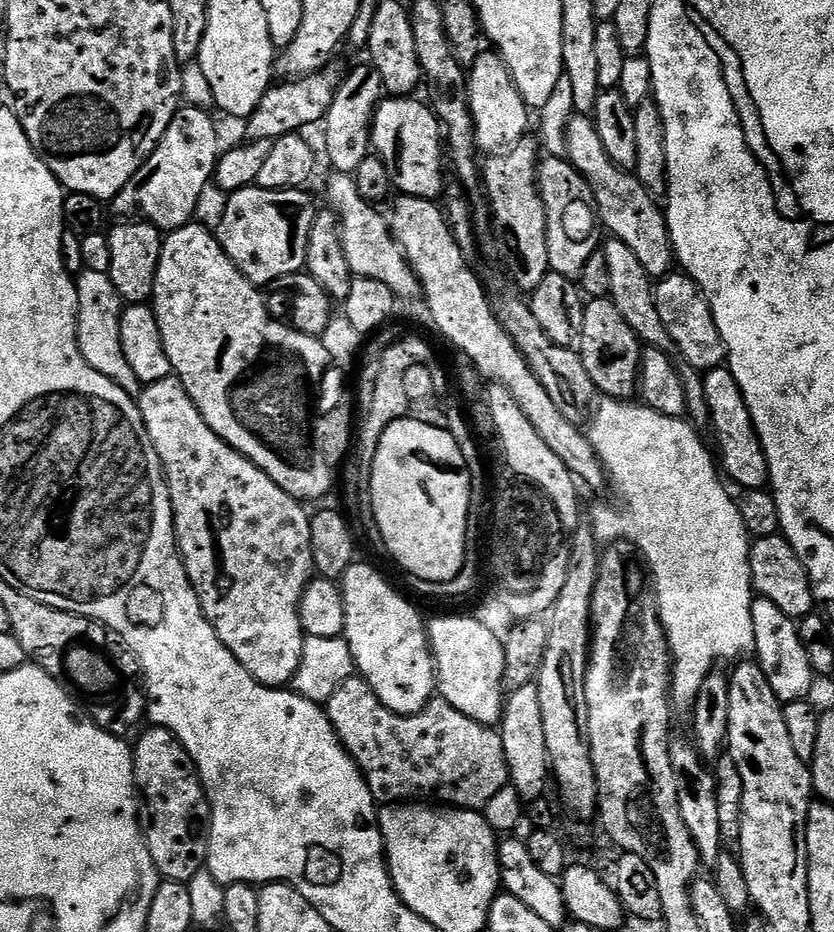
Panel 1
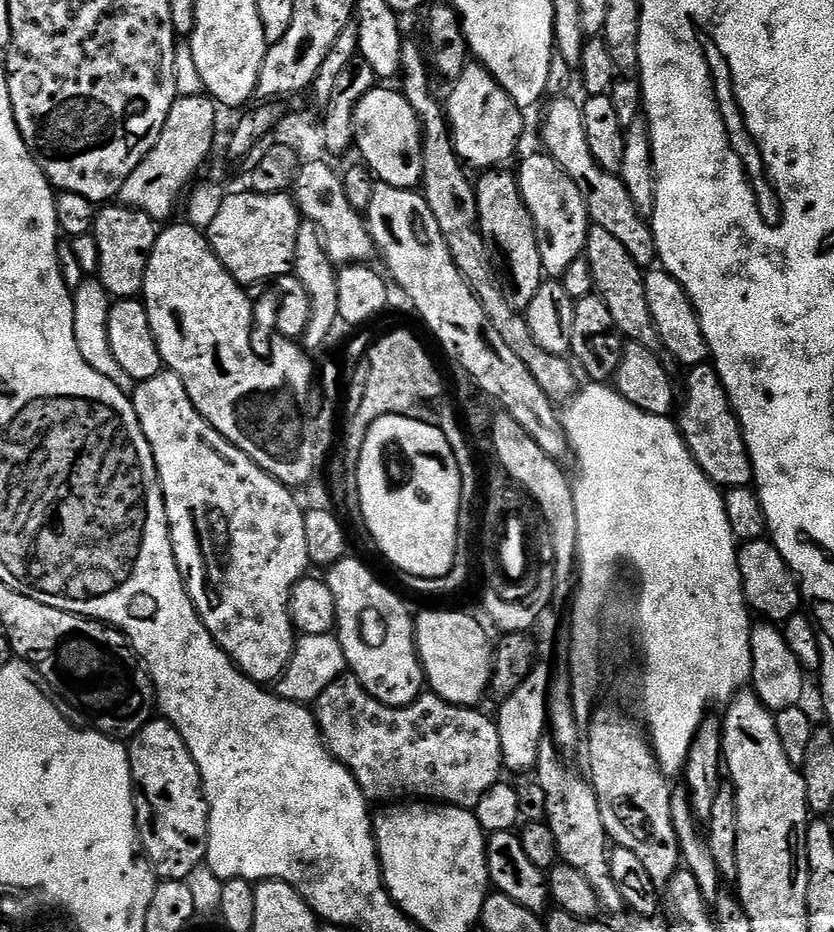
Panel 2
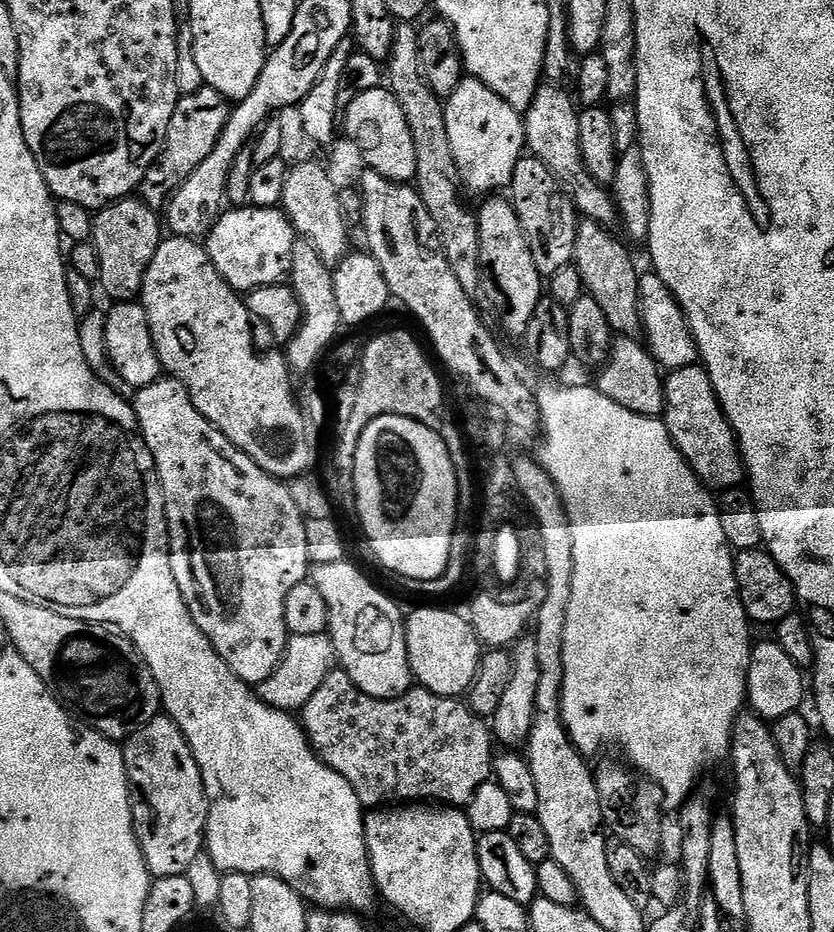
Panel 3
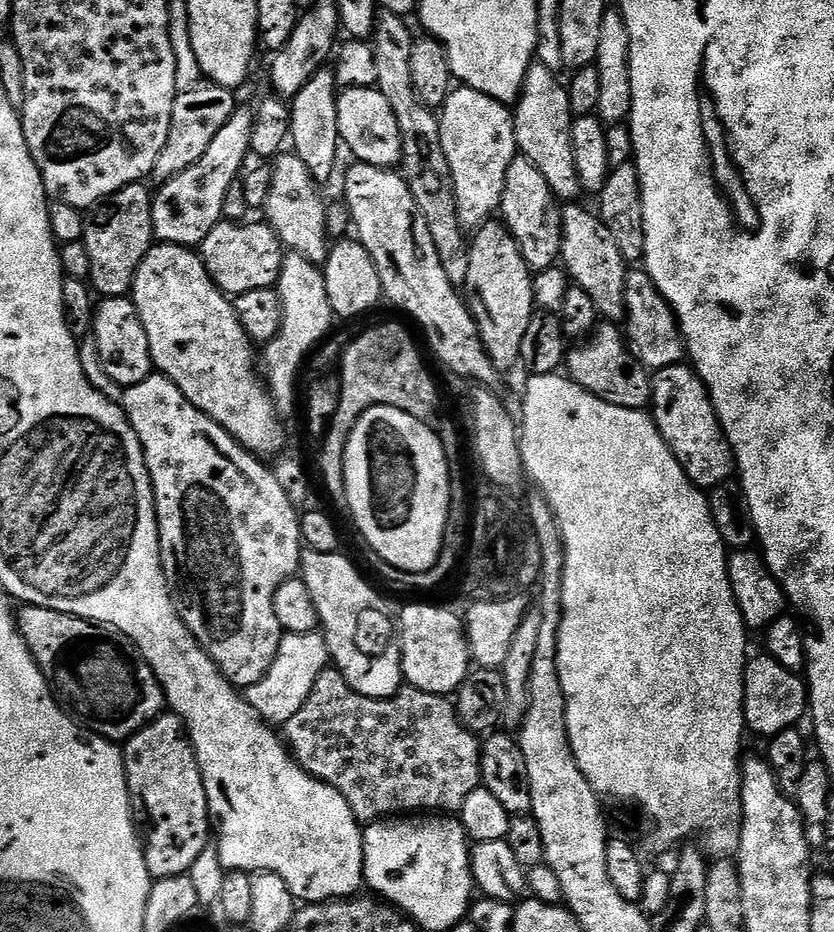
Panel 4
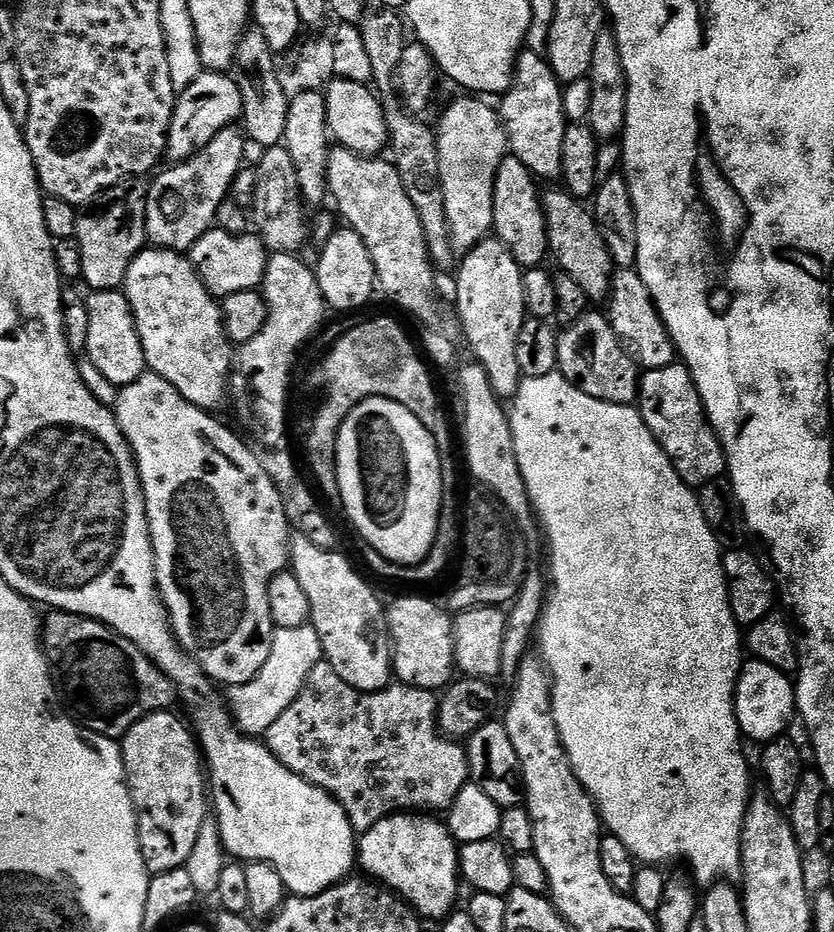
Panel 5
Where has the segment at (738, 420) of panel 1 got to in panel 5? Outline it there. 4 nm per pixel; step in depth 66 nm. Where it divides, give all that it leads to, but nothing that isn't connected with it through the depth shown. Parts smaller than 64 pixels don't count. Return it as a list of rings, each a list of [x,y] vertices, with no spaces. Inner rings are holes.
[[[682,362],[666,366],[662,370],[647,370],[640,378],[640,395],[638,397],[638,411],[646,422],[650,434],[662,446],[662,450],[670,458],[674,470],[693,490],[699,490],[703,484],[709,484],[721,479],[728,471],[726,454],[722,450],[719,438],[708,421],[708,415],[704,413],[704,403],[696,389],[694,378],[690,370]]]

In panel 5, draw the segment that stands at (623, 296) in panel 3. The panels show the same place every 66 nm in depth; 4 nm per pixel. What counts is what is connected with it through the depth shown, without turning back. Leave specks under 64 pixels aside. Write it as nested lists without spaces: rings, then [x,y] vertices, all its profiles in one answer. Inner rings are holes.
[[[547,190],[541,195],[547,222],[549,251],[558,259],[560,270],[577,282],[591,303],[603,303],[611,293],[612,275],[616,271],[612,255],[596,222],[595,215],[566,190]]]

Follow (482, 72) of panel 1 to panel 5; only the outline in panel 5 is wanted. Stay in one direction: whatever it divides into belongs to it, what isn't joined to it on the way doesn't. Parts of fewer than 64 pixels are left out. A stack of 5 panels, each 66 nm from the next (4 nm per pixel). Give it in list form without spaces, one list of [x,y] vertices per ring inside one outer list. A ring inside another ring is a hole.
[[[472,94],[461,95],[461,100],[456,100],[444,112],[440,120],[440,128],[435,129],[436,145],[438,146],[438,162],[440,163],[440,181],[442,194],[446,202],[446,222],[448,233],[452,239],[452,246],[457,253],[468,252],[478,246],[483,240],[489,239],[493,231],[494,222],[494,182],[498,174],[498,166],[509,155],[508,135],[500,122],[499,111],[492,108],[483,99]]]

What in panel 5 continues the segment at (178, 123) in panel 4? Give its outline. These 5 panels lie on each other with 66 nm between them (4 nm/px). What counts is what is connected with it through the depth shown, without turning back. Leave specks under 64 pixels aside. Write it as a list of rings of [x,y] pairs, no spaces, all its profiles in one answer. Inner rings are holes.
[[[202,70],[194,82],[176,97],[176,109],[168,127],[166,156],[169,161],[179,162],[195,156],[224,128],[231,128],[244,115],[242,90],[228,72]]]

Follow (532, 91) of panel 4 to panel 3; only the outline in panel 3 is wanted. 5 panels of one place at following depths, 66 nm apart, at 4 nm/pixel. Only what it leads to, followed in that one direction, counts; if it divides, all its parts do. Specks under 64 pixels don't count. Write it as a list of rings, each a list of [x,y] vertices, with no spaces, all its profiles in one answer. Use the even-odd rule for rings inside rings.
[[[549,83],[536,91],[534,102],[523,113],[524,143],[527,151],[556,175],[560,187],[572,197],[572,202],[583,219],[605,226],[615,225],[618,220],[616,201],[612,199],[611,191],[594,179],[582,162],[582,146],[578,144],[578,104],[564,91],[563,87]]]

